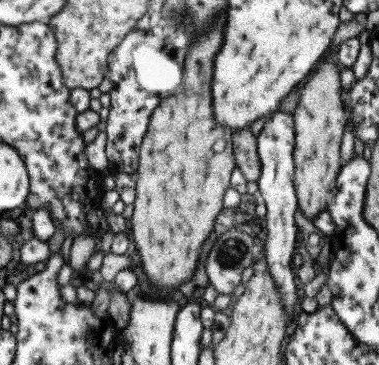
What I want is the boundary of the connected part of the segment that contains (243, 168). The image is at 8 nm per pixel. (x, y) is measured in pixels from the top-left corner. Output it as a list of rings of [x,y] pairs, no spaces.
[[[250,128],[232,133],[232,147],[236,167],[249,182],[258,182],[262,165],[258,156],[257,139]]]

